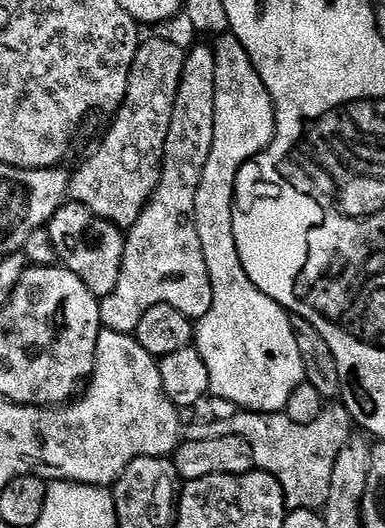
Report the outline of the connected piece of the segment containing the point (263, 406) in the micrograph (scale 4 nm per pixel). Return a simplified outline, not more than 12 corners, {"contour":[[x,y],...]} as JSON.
{"contour":[[230,31],[194,199],[212,306],[194,347],[212,397],[283,413],[305,384],[288,310],[242,267],[238,171],[276,112]]}

